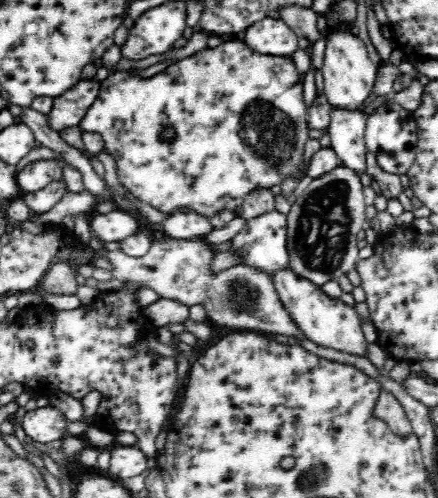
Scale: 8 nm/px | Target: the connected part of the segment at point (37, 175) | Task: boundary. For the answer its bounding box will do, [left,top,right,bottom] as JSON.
[17,159,62,194]

